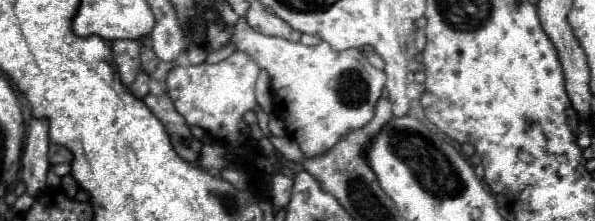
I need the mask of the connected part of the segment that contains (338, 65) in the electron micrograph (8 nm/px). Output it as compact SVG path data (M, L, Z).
M244 17L234 25L230 43L236 51L250 55L268 73L274 113L284 121L288 135L296 139L304 155L326 153L342 135L364 127L372 119L386 75L374 69L360 49L332 51L324 41L316 47L306 47L282 37L268 37L254 31Z

